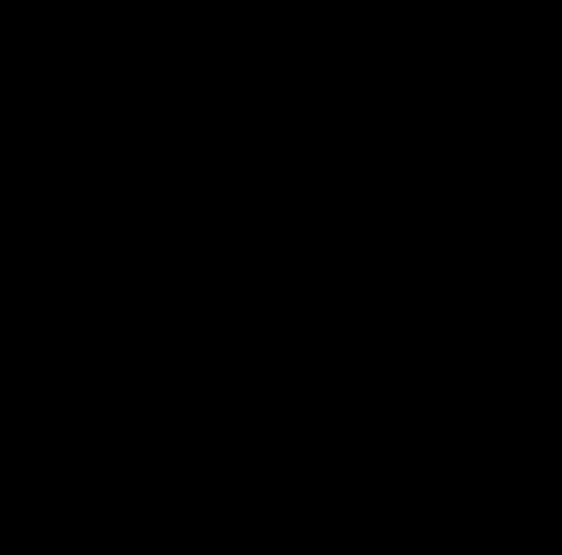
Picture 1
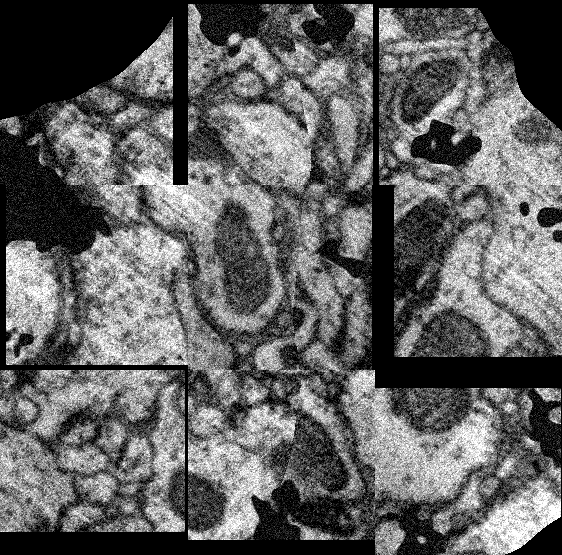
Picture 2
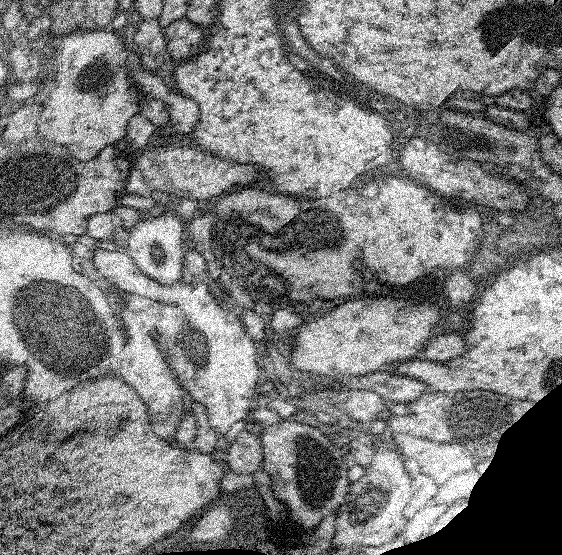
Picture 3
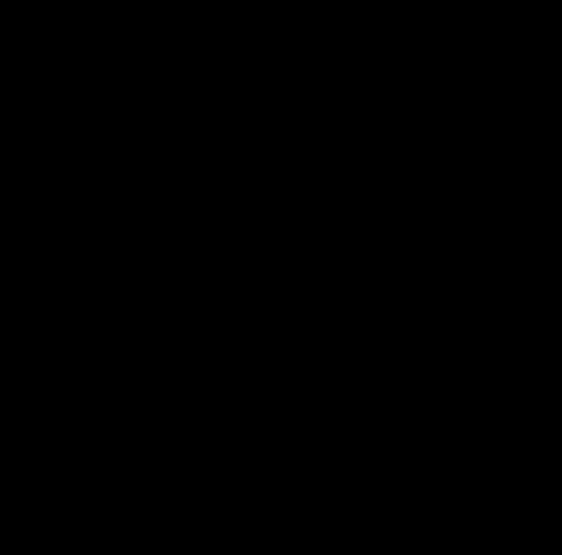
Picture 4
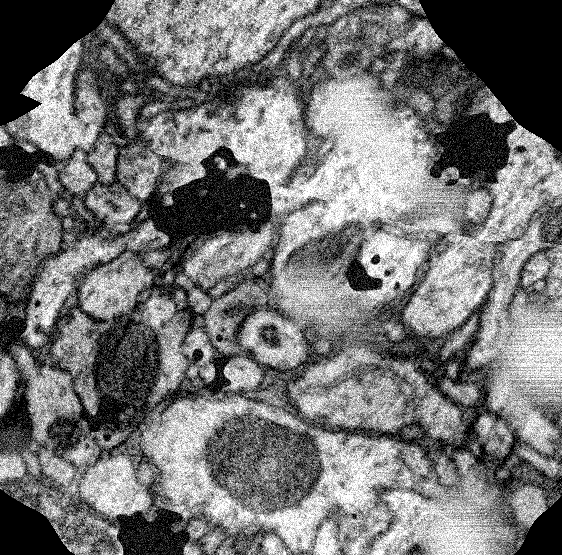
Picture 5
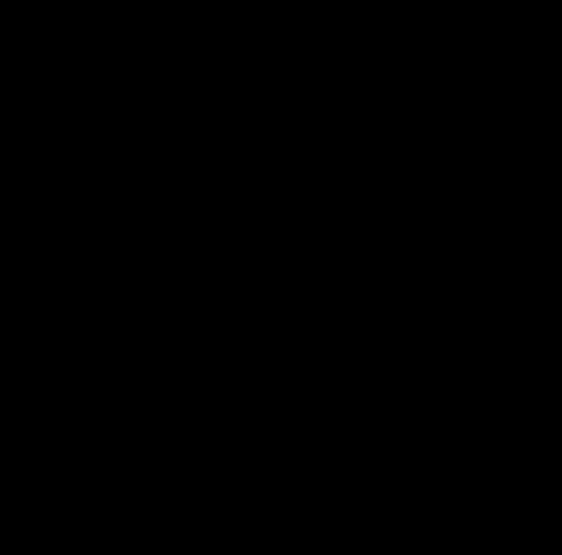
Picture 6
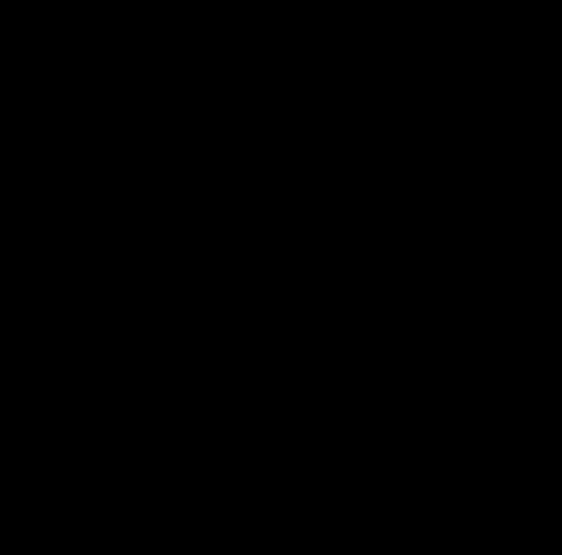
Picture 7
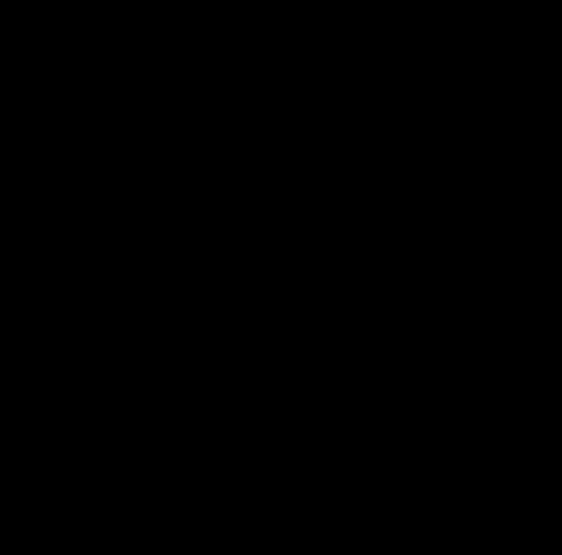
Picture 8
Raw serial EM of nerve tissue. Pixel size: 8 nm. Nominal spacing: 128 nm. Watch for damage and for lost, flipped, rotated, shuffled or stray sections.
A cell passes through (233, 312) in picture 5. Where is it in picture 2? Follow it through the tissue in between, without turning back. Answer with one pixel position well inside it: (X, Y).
(279, 393)

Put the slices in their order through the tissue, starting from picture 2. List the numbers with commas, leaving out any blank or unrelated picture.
2, 3, 5

